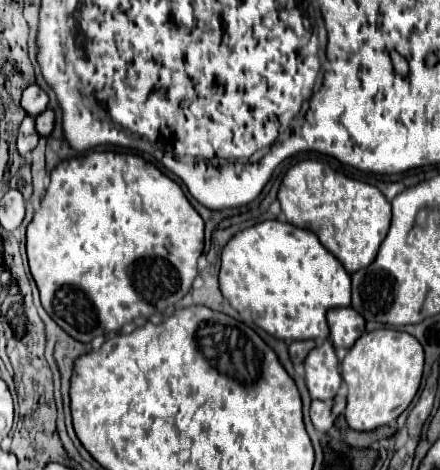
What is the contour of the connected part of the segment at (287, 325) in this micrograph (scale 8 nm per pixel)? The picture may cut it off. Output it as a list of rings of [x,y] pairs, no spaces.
[[[281,221],[257,223],[249,229],[239,231],[227,241],[227,245],[221,251],[219,287],[223,297],[235,311],[249,313],[257,327],[283,341],[327,337],[327,309],[347,307],[351,303],[351,277],[343,269],[343,265],[319,243],[317,235]]]

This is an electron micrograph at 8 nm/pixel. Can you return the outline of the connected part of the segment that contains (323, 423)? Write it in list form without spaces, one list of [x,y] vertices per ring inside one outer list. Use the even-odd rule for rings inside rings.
[[[313,401],[311,403],[311,421],[317,431],[325,433],[333,425],[333,415],[331,415],[331,401]]]

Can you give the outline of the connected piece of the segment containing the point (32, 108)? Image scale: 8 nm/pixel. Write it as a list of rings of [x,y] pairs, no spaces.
[[[33,83],[33,85],[29,85],[29,87],[23,91],[21,105],[23,105],[23,109],[25,109],[29,115],[37,117],[39,113],[43,113],[43,111],[47,109],[47,105],[49,105],[49,95],[47,95],[39,85]]]

